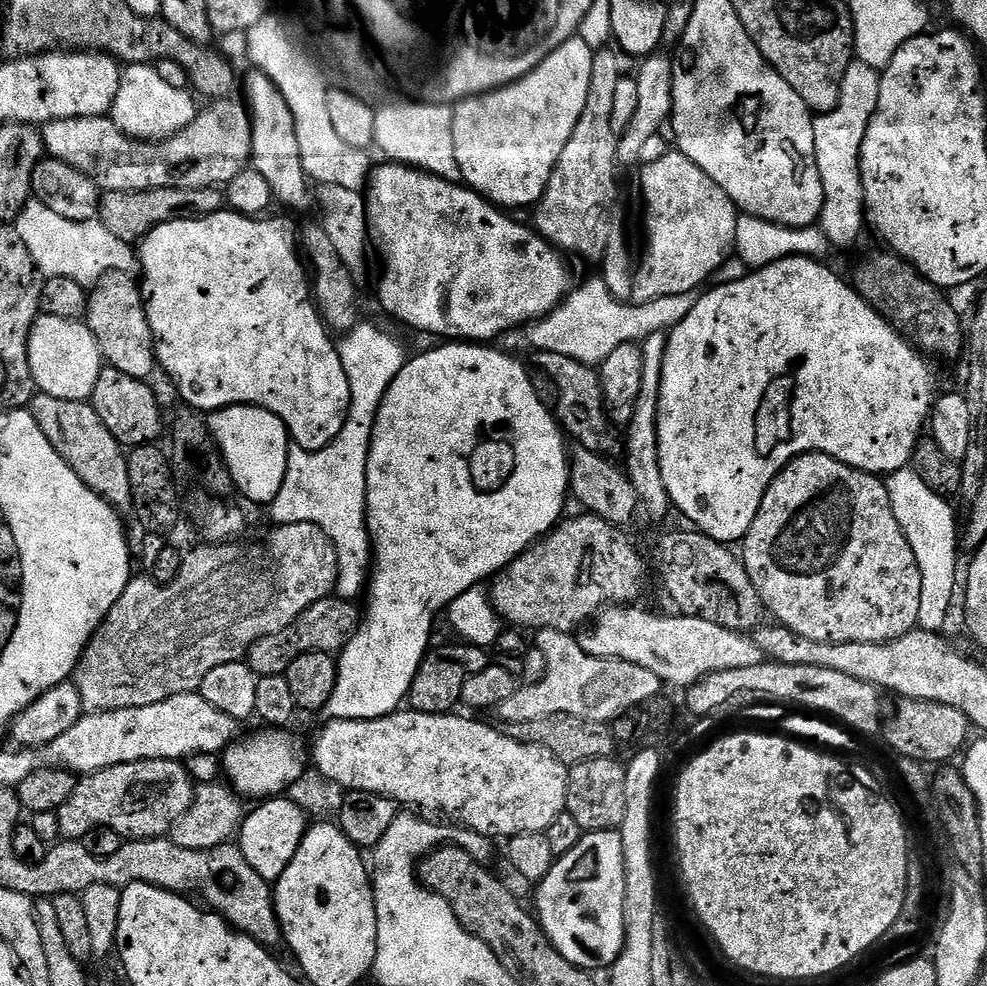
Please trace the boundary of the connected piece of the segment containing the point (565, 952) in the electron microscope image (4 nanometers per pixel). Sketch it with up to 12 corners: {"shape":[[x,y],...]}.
{"shape":[[619,831],[590,832],[534,888],[534,915],[576,968],[624,950]]}

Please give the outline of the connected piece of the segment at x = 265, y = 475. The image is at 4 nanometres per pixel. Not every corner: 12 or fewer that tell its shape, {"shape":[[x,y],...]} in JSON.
{"shape":[[265,408],[206,420],[237,493],[271,505],[288,428]]}

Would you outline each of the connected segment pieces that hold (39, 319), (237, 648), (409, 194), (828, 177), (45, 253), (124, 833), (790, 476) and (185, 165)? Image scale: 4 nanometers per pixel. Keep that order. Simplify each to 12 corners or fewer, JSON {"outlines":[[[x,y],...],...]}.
{"outlines":[[[37,315],[28,335],[43,395],[87,401],[102,357],[87,323]],[[328,535],[185,551],[129,579],[76,665],[85,709],[197,691],[338,588]],[[366,181],[380,304],[448,342],[556,311],[568,268],[479,192]],[[848,68],[840,107],[814,123],[824,239],[848,248],[866,225],[862,142],[881,75]],[[29,199],[14,231],[41,277],[95,285],[126,252]],[[178,760],[85,775],[60,835],[159,840],[192,801]],[[824,452],[776,475],[742,563],[814,642],[913,631],[888,485]],[[197,111],[166,140],[95,116],[43,125],[44,152],[101,193],[219,189],[247,121]]]}

